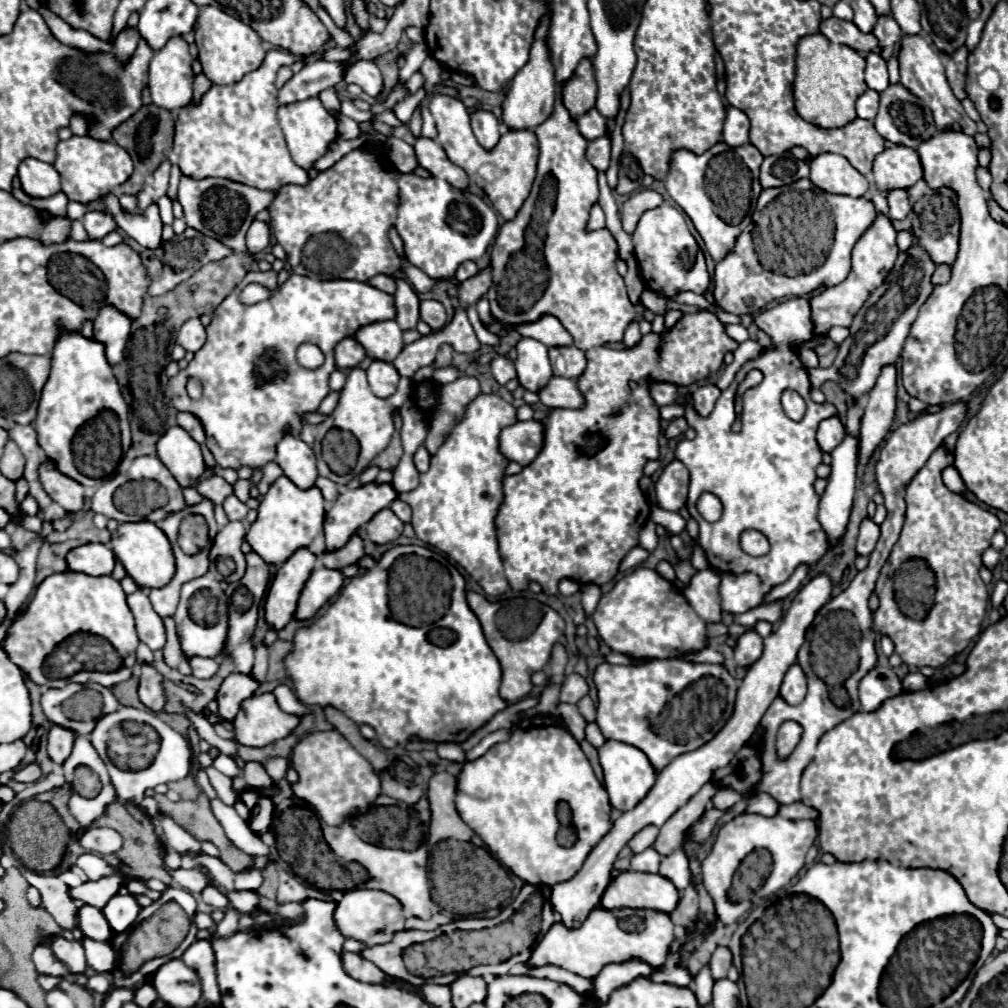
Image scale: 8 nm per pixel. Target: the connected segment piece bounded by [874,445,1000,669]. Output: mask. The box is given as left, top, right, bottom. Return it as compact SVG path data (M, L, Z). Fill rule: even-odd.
M940 445L908 483L906 505L910 507L906 509L900 539L896 541L884 567L884 571L888 569L888 577L880 595L880 607L874 611L874 629L892 639L896 653L902 657L902 663L908 665L908 669L920 669L924 665L932 669L944 667L956 653L964 651L970 641L978 637L988 605L988 589L980 579L978 569L982 565L982 553L990 547L994 531L1000 529L1000 519L988 509L982 509L980 505L966 501L962 495L952 493L944 485L942 471L950 465L954 465L954 455ZM910 557L926 559L936 571L938 589L934 595L934 607L924 621L906 619L900 611L896 611L892 597L890 575L904 559Z

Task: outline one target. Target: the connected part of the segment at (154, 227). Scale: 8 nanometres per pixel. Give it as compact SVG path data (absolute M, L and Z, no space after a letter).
M114 193L104 195L102 203L104 203L104 211L114 217L118 227L124 229L142 247L156 249L162 245L162 219L156 203L152 203L142 215L126 215Z

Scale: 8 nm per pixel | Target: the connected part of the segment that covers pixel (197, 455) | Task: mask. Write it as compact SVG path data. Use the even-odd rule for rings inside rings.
M180 425L170 427L156 443L158 459L170 469L180 487L190 487L204 473L200 445Z

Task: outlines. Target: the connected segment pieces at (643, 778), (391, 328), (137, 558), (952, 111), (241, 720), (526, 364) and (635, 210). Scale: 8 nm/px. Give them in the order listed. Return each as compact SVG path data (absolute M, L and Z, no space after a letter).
M606 741L600 749L600 763L604 769L604 779L606 779L606 791L610 795L610 805L614 809L620 811L630 811L634 809L644 797L646 793L652 789L654 781L656 781L656 769L650 763L650 759L634 745L622 743L622 741Z
M376 321L364 325L356 331L354 339L366 349L366 353L372 359L380 359L388 363L392 363L404 347L402 329L396 325L396 321Z
M138 521L138 523L122 523L116 533L112 535L110 549L116 553L118 561L124 565L128 575L140 587L164 587L174 575L174 555L168 537L162 529L158 529L152 521Z
M904 35L902 37L902 51L900 51L900 83L910 89L916 97L920 97L934 115L938 131L964 131L966 133L966 115L960 111L962 105L954 97L946 75L944 65L936 49L922 37L922 35Z
M264 693L242 701L232 725L238 743L248 747L264 747L288 737L298 721L300 719L296 715L288 715L278 707L274 693Z
M522 337L516 343L516 353L518 353L516 371L518 371L520 385L528 391L542 389L552 377L552 369L548 361L548 347L536 339Z
M642 189L634 195L630 195L630 199L622 205L622 211L620 211L620 217L622 217L622 225L624 225L624 231L626 233L632 233L640 215L648 209L654 209L662 203L662 195L658 195L656 191L652 189Z

